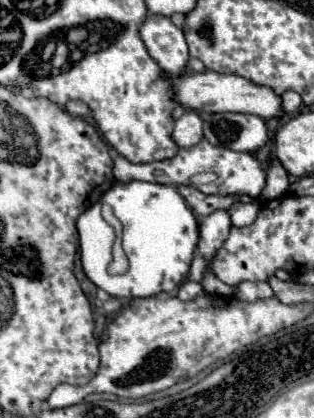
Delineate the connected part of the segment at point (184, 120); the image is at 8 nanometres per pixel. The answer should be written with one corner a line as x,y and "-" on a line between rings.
185,111
183,117
175,121
173,139
179,147
193,147
203,139
203,119
197,111

